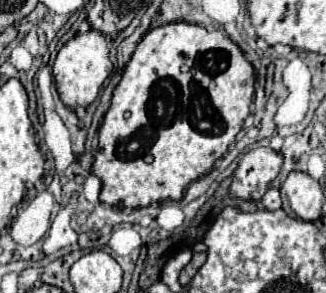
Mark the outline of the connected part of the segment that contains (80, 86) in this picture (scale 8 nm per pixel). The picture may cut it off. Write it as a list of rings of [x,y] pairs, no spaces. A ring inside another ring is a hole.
[[[89,30],[85,34],[79,34],[71,38],[57,54],[57,60],[53,64],[53,76],[57,84],[57,92],[61,102],[75,110],[77,106],[89,106],[103,86],[105,78],[111,74],[113,64],[110,60],[109,48],[107,48],[107,37],[97,30]]]

